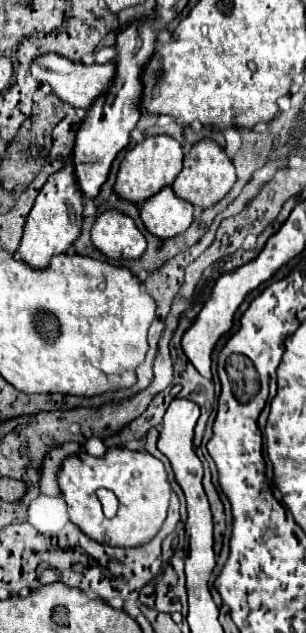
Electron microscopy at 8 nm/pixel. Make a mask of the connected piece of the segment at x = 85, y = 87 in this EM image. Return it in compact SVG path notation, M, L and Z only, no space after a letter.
M48 53L48 55L40 55L32 61L30 65L30 73L32 79L38 81L40 85L48 85L50 91L64 103L70 103L72 107L80 107L80 109L88 109L92 105L92 101L104 93L114 77L114 63L104 63L104 65L82 65L82 63L74 63L66 57L60 57L56 53Z

